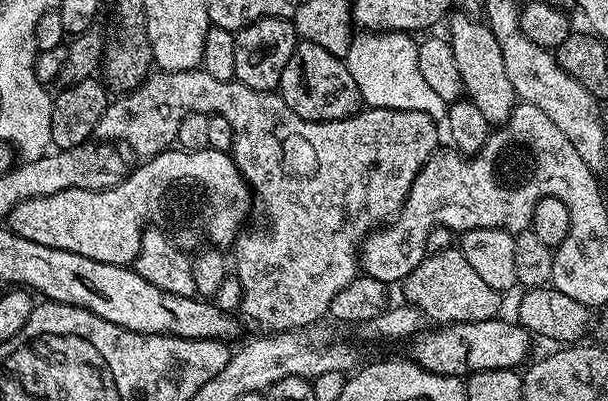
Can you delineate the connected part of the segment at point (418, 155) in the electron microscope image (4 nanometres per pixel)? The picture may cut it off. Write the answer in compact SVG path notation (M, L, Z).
M200 68L195 70L158 69L156 72L150 73L149 77L137 85L135 89L122 93L110 101L109 107L103 112L103 116L97 125L96 137L98 139L102 138L100 141L105 144L120 144L130 155L133 153L137 160L148 160L166 149L167 144L176 143L177 129L181 119L189 114L218 114L223 116L223 120L227 120L227 124L231 124L231 132L233 133L231 157L233 163L237 165L239 172L249 183L249 189L259 199L260 205L261 202L265 205L265 214L269 217L269 223L266 224L265 230L253 230L250 234L242 232L237 235L237 240L231 247L231 253L233 253L233 258L231 254L231 266L235 271L235 277L242 286L240 313L245 313L255 325L262 326L265 329L262 331L265 332L297 332L302 329L300 326L309 326L312 322L319 321L321 317L324 319L328 315L331 300L335 300L335 296L339 296L339 292L343 292L343 288L347 288L347 284L351 284L351 280L355 280L359 276L361 243L364 242L368 234L396 218L397 213L401 211L401 205L409 198L411 184L415 184L415 176L419 176L419 172L425 166L425 161L439 146L439 142L437 142L438 123L423 112L365 108L351 118L340 118L334 122L308 122L300 118L295 112L291 112L291 108L287 108L287 104L282 100L280 93L247 88L247 84L236 80L231 82L214 80L212 76L207 76L205 70Z

